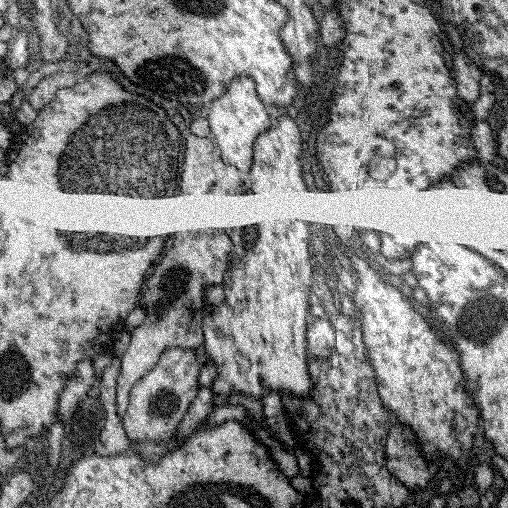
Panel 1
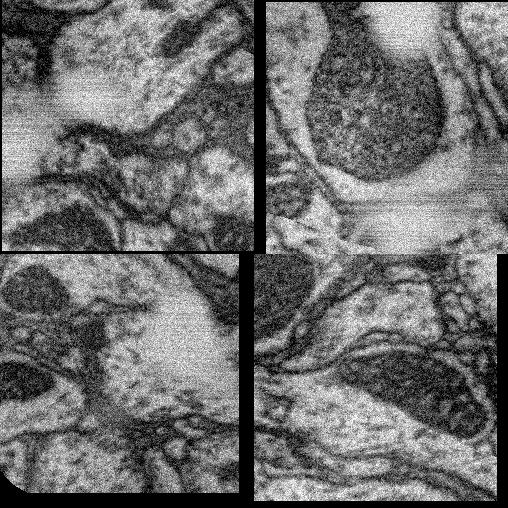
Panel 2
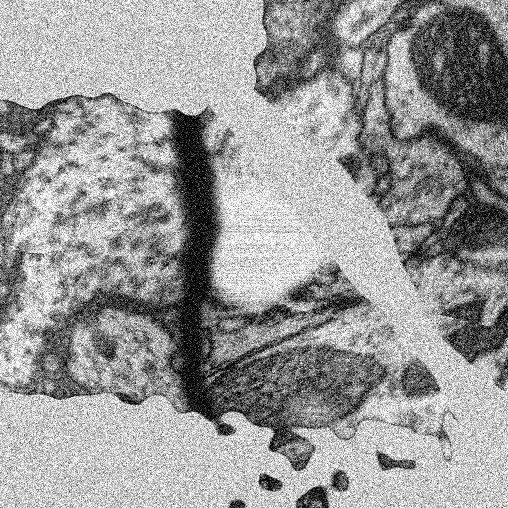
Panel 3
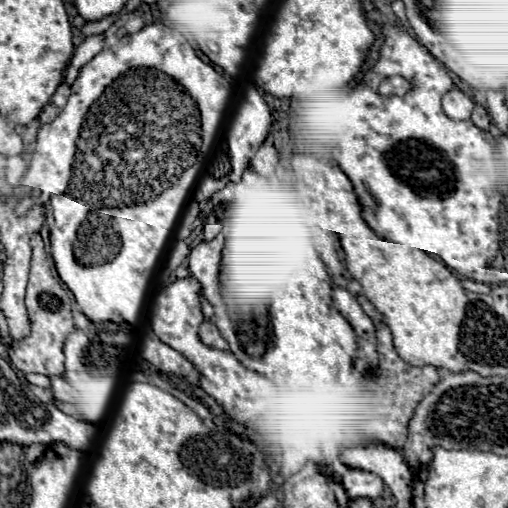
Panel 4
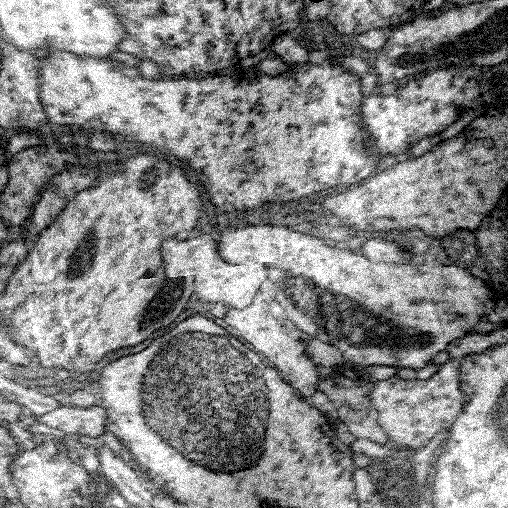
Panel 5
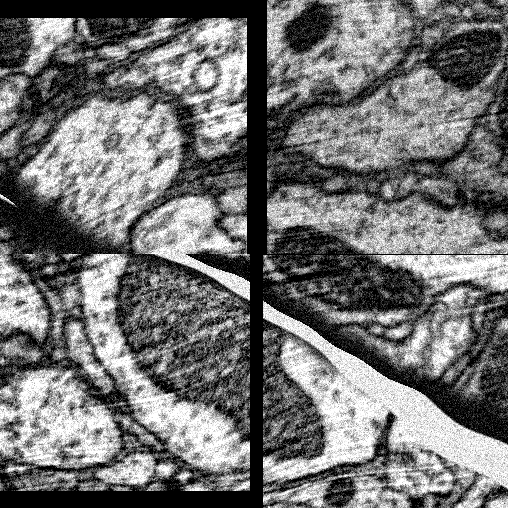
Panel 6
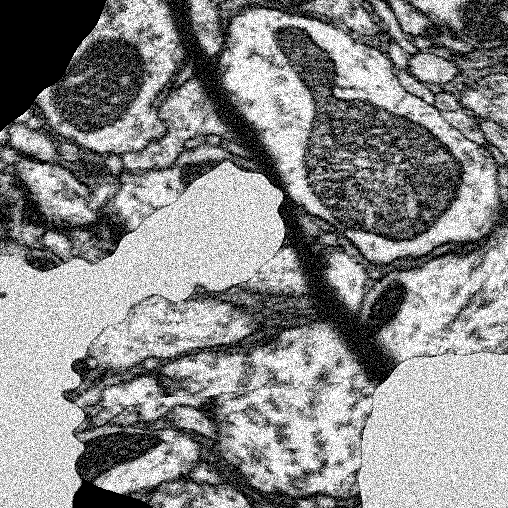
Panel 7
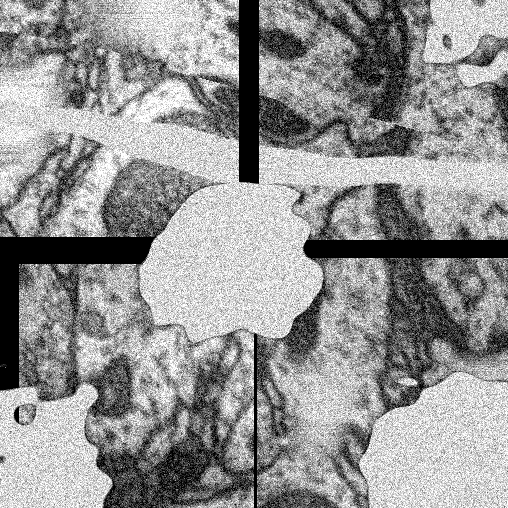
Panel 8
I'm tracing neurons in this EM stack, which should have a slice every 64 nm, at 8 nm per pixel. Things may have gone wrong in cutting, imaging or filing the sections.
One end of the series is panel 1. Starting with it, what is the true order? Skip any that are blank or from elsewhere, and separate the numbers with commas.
1, 8, 5, 3, 7, 2, 6, 4

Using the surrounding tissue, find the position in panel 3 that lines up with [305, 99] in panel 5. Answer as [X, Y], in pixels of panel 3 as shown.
[89, 143]

